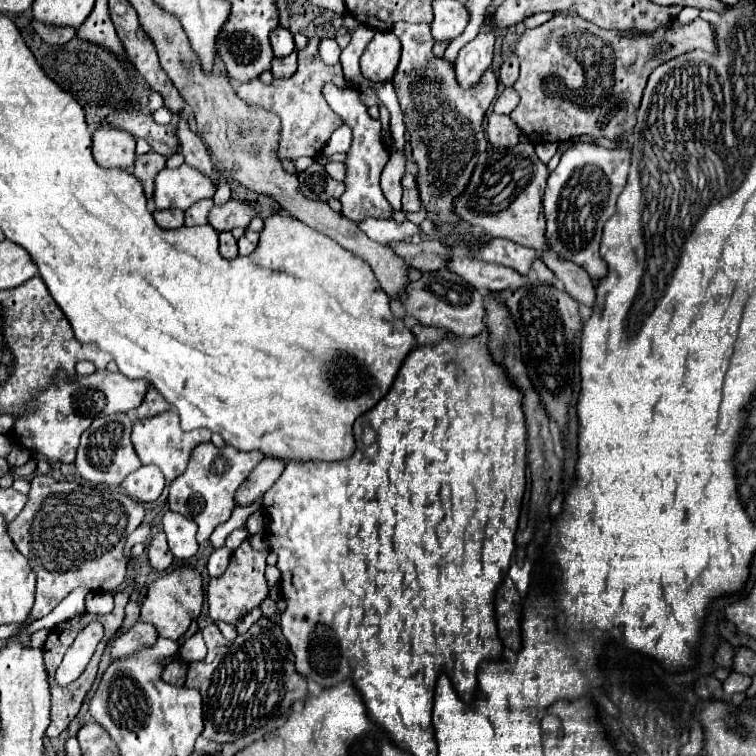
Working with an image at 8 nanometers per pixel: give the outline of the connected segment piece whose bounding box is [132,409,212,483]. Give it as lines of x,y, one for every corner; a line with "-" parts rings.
170,409
170,411
162,413
162,415
154,415
150,419
138,419
134,423
132,443
134,443
134,449
136,449
142,465
156,465
156,467
160,467
162,473
164,473
164,477
166,477
166,483
170,483
178,475
182,475
182,471
186,471
186,465
188,465
188,459
190,459
192,449
198,443
210,441
210,435
212,433
208,429
198,429
198,431
184,433
180,429
178,413
174,409

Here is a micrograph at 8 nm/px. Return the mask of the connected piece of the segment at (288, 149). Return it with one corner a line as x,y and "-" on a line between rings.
310,37
308,45
298,51
298,71
290,79
272,79
270,85
264,85
260,79
250,79
250,83
238,85
238,95
254,105
270,109
280,115
282,119
282,137
278,147
278,157
284,159
298,159
302,155
316,157
322,153
326,141
330,139
332,131
342,125
342,119
328,107
322,87
324,83
334,83
338,87
346,85
340,63
326,65
318,53
318,37

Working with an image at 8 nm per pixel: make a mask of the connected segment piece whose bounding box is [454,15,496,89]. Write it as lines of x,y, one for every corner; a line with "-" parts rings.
486,15
482,23
482,31
476,35
476,39
472,39
466,47
462,47
458,59
454,61
458,83
464,89
474,87
474,83
478,83
486,67
490,67
492,53
494,53
494,41
496,41
494,25
490,23
490,15

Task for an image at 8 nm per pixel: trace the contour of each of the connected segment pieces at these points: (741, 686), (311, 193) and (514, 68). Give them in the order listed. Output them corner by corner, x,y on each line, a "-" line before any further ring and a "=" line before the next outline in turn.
730,673
728,679
724,681
724,695
734,695
734,693
744,693
750,687
752,679
740,673
=
312,163
302,175
300,175
300,191
310,199
328,201
332,197
340,197
344,193
344,183
334,181
326,175
324,167
318,163
=
510,53
500,67
500,83
510,87
516,83
516,79
518,79
518,57
514,53

